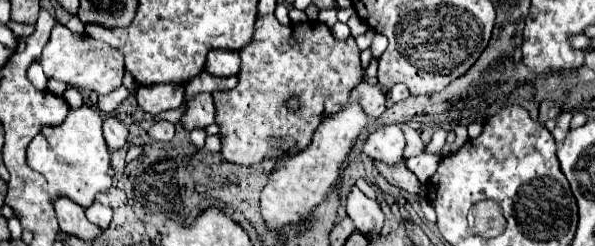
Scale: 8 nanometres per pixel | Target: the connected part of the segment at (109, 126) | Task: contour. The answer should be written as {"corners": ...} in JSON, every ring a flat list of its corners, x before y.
{"corners":[[107,115,105,123,103,123,103,133,105,133,105,141,109,145,109,149,119,149,125,145,127,141,127,127,113,115]]}

